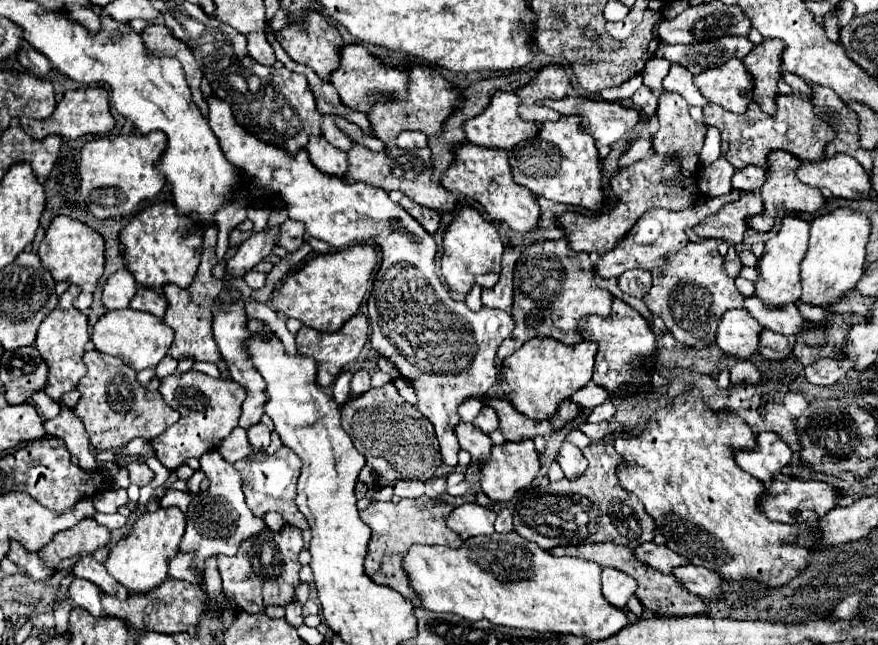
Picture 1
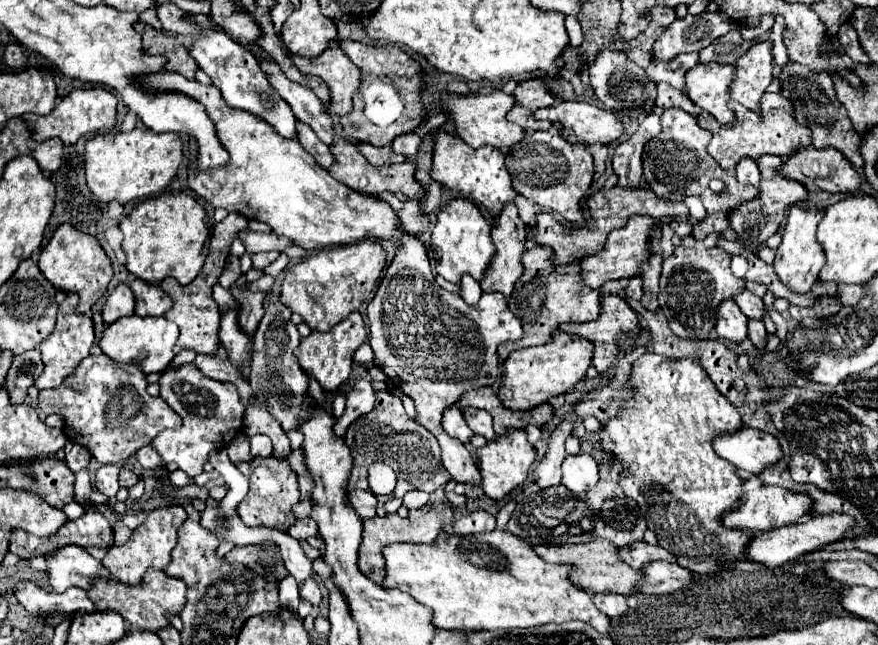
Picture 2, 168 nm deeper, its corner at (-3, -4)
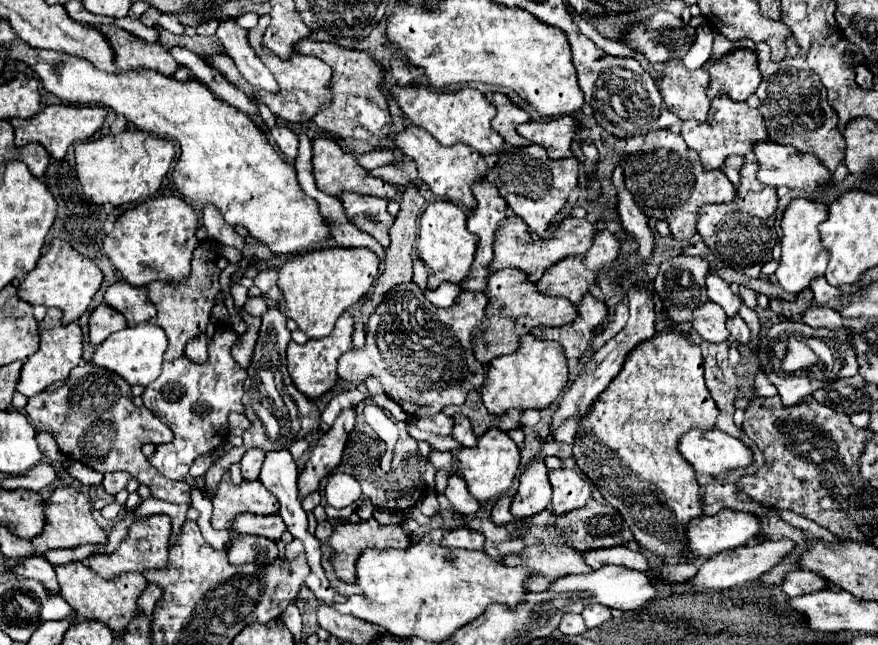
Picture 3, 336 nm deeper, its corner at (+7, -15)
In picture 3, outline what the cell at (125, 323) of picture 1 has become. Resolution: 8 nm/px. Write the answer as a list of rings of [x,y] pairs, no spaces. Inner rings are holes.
[[[143,322],[139,326],[131,326],[131,328],[119,330],[113,336],[109,336],[109,340],[101,342],[97,346],[91,362],[101,366],[101,368],[107,368],[111,372],[117,372],[131,386],[135,386],[135,384],[149,386],[161,374],[161,364],[163,364],[165,348],[167,348],[165,332],[161,332],[161,328],[157,328],[151,322]]]

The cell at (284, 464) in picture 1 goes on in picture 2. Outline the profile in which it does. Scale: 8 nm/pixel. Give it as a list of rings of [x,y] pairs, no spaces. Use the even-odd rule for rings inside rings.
[[[255,457],[251,463],[237,463],[237,469],[249,479],[249,493],[245,501],[239,503],[239,517],[245,525],[265,525],[265,527],[277,527],[277,525],[293,525],[295,517],[291,513],[291,507],[299,503],[299,483],[297,473],[289,467],[287,461],[279,461],[277,457]]]

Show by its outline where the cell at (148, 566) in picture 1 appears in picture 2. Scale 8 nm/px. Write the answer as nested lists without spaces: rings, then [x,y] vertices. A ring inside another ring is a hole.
[[[161,507],[151,511],[145,521],[133,531],[131,539],[125,545],[113,545],[107,549],[103,557],[103,565],[109,569],[113,577],[117,577],[123,583],[129,585],[139,585],[143,579],[143,573],[153,567],[153,569],[165,569],[171,563],[171,551],[177,545],[177,531],[187,519],[187,513],[183,507]]]

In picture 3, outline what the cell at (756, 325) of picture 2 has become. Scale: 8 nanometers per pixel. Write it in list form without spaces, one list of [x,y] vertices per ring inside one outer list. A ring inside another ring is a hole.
[[[741,316],[729,318],[729,320],[727,320],[727,328],[729,328],[731,336],[733,336],[739,344],[747,344],[747,342],[749,342],[749,328],[747,328],[747,324],[743,322]]]

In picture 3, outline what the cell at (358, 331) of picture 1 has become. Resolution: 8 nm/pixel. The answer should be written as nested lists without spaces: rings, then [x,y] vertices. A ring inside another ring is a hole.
[[[345,312],[337,320],[333,332],[327,338],[307,340],[303,346],[299,346],[295,342],[291,342],[287,346],[287,370],[289,370],[291,380],[293,380],[293,384],[297,386],[299,392],[303,392],[307,398],[315,400],[315,398],[323,396],[325,392],[329,392],[337,384],[337,380],[339,380],[339,376],[337,376],[337,358],[343,352],[353,348],[351,334],[353,334],[353,318],[351,318],[349,312]]]

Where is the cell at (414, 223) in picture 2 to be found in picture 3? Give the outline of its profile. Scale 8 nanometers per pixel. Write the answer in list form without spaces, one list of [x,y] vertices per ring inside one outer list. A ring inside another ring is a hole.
[[[345,192],[345,196],[341,196],[341,202],[345,206],[349,222],[355,222],[359,230],[371,234],[381,246],[389,244],[387,230],[393,226],[395,218],[387,212],[387,200]]]

